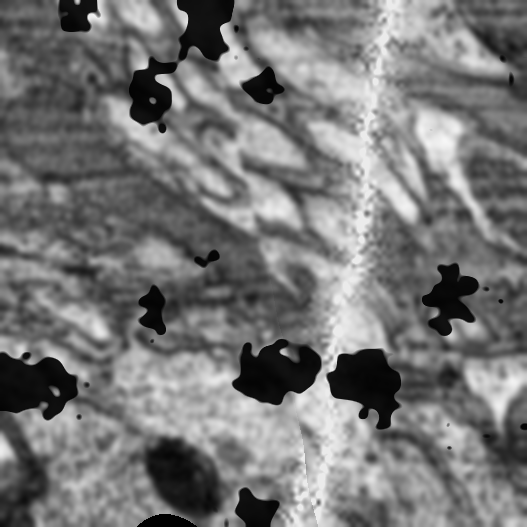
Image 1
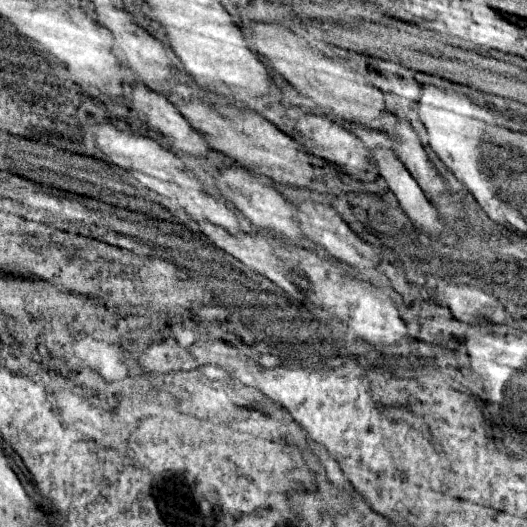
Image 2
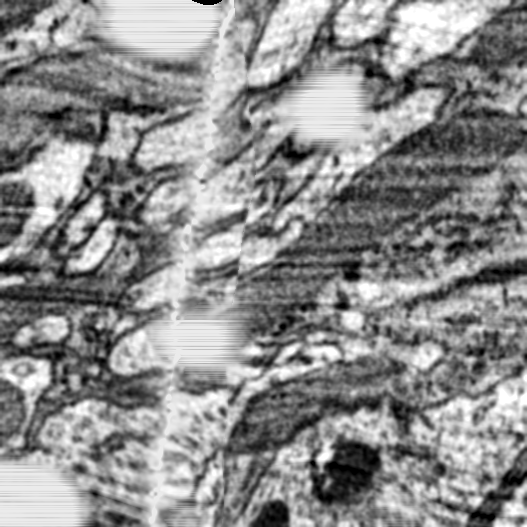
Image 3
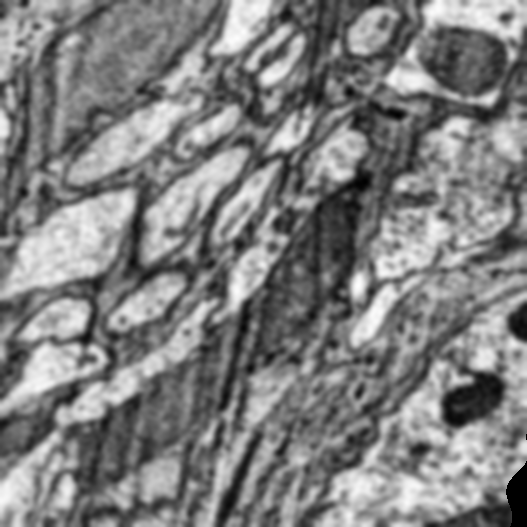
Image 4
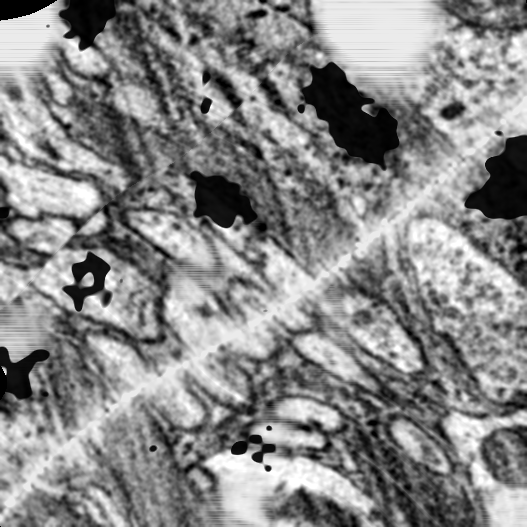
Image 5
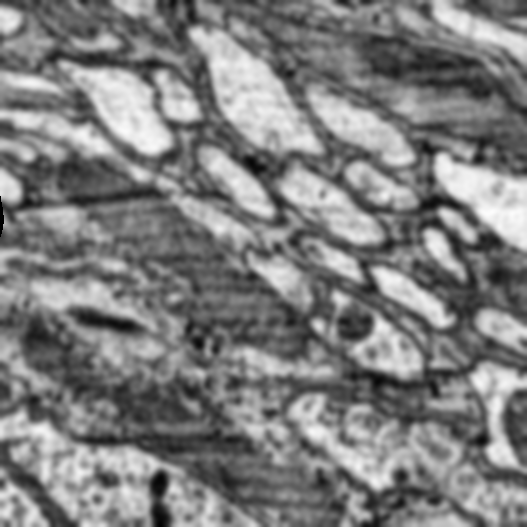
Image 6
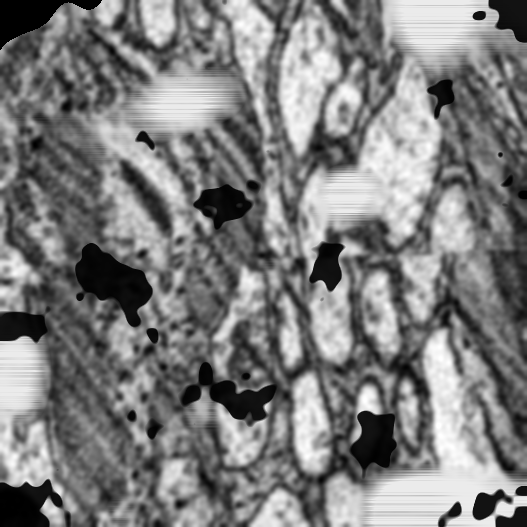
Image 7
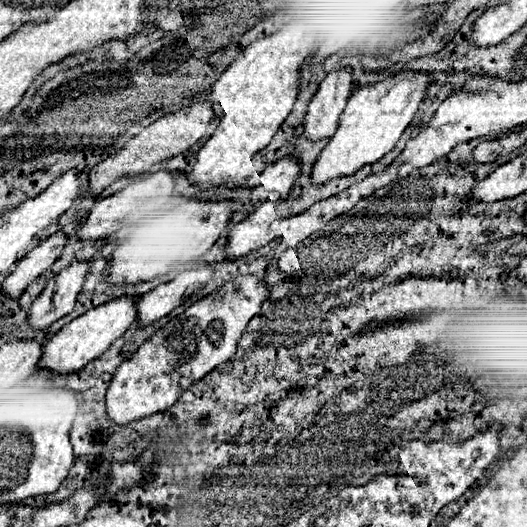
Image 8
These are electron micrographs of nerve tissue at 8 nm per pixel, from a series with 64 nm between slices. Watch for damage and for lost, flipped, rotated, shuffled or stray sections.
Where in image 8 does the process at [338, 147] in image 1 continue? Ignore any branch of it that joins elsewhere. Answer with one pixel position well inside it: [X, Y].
[130, 206]

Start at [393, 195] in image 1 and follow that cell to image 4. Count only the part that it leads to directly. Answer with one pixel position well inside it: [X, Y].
[284, 62]

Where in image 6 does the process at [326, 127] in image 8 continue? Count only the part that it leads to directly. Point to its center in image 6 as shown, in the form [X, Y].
[179, 104]

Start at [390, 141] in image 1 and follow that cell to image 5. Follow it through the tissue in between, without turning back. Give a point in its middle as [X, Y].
[280, 432]

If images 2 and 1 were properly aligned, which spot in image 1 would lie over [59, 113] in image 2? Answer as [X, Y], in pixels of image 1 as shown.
[63, 73]

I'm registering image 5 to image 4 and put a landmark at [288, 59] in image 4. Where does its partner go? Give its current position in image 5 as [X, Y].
[305, 410]

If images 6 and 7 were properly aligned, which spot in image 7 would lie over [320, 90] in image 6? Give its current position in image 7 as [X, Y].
[463, 180]

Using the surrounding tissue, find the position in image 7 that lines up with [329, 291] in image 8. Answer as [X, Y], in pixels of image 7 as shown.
[215, 236]

